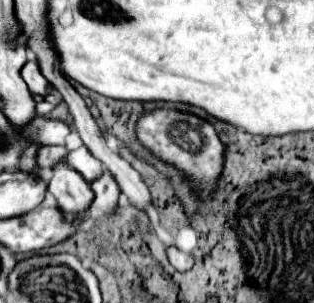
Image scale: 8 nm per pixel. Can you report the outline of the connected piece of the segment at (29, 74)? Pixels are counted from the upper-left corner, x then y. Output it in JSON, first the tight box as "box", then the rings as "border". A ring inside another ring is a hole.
{"box":[21,60,53,96],"border":[[[29,60],[29,62],[23,66],[21,76],[25,78],[29,90],[35,92],[35,94],[45,96],[47,92],[53,90],[53,86],[51,86],[51,84],[45,80],[45,76],[41,74],[41,68],[39,68],[39,62],[37,62],[37,60]]]}

